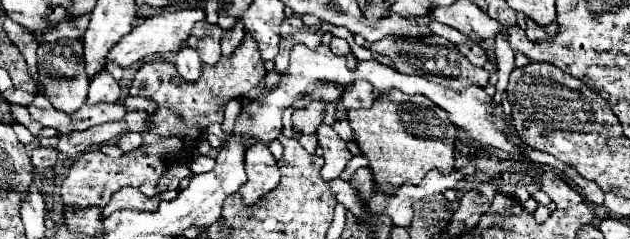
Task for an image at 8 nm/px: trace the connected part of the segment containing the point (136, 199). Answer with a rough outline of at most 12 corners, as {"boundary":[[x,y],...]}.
{"boundary":[[119,189],[103,209],[155,211],[161,195],[149,199],[135,189]]}

